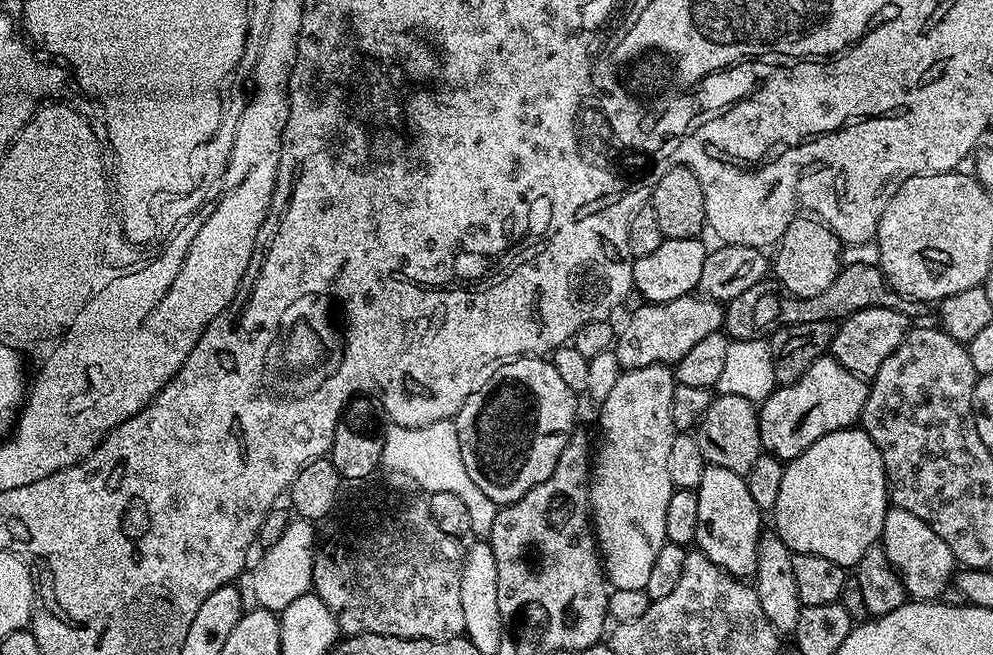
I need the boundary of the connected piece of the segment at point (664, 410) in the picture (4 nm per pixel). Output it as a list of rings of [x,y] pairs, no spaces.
[[[667,364],[630,368],[621,371],[613,390],[598,404],[600,441],[597,439],[594,444],[588,502],[604,574],[615,590],[644,590],[658,558],[658,550],[662,550],[668,538],[666,506],[670,506],[674,489],[666,458],[670,458],[670,445],[678,435],[670,418],[670,398],[674,398],[676,386],[673,369]]]

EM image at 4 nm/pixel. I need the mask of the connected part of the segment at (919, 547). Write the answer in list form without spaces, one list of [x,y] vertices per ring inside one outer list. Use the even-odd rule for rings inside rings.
[[[895,506],[889,507],[884,523],[882,547],[886,558],[890,561],[900,581],[904,584],[905,593],[916,602],[939,601],[945,587],[950,584],[954,576],[954,561],[950,554],[950,546],[922,522],[910,510],[902,510]]]

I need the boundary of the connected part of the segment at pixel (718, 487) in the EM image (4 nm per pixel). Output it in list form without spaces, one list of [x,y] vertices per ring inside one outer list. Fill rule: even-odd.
[[[713,464],[705,467],[702,482],[694,490],[698,498],[698,530],[695,547],[703,552],[710,562],[737,578],[752,578],[756,575],[758,546],[762,535],[760,516],[762,510],[750,498],[748,481],[743,476]]]

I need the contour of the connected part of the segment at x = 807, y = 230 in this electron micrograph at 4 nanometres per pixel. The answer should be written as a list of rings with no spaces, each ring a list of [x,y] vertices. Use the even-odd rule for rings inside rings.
[[[797,218],[790,222],[790,226],[786,226],[784,236],[775,249],[775,251],[777,250],[776,260],[774,256],[774,276],[776,272],[781,286],[797,301],[814,298],[814,294],[822,294],[822,290],[826,290],[826,286],[830,286],[830,282],[834,282],[834,278],[840,273],[842,267],[842,241],[832,233],[831,228],[823,220],[819,218],[804,219],[808,220]]]

